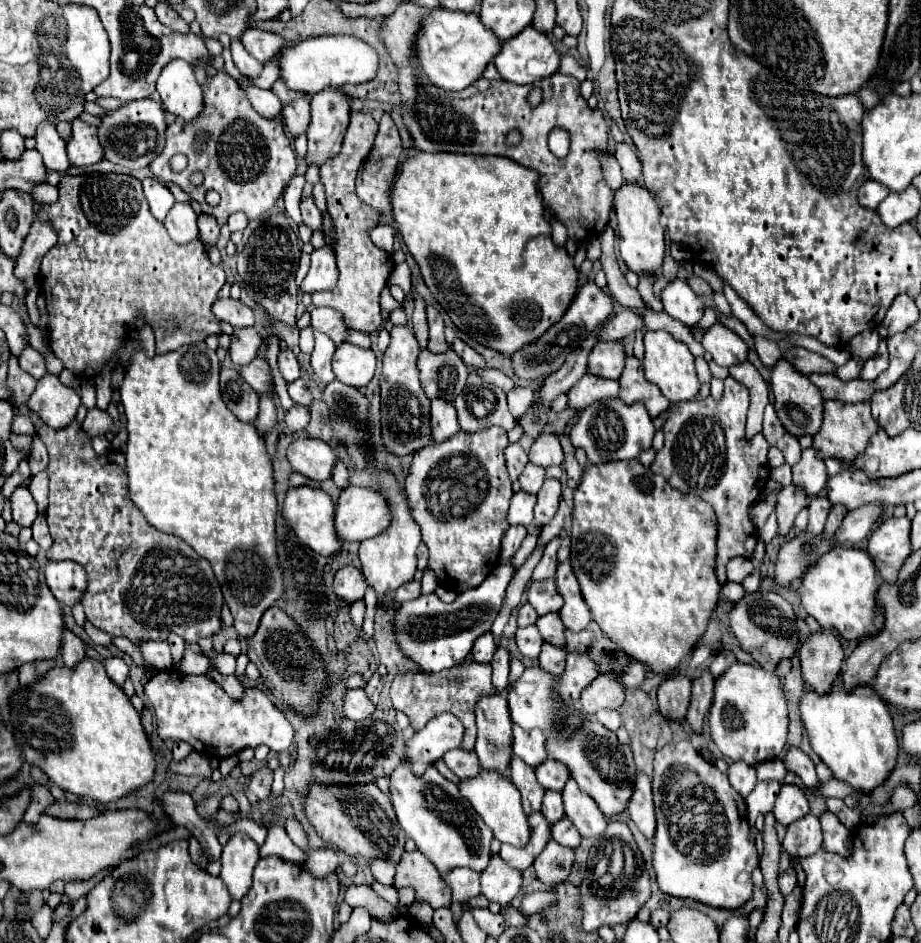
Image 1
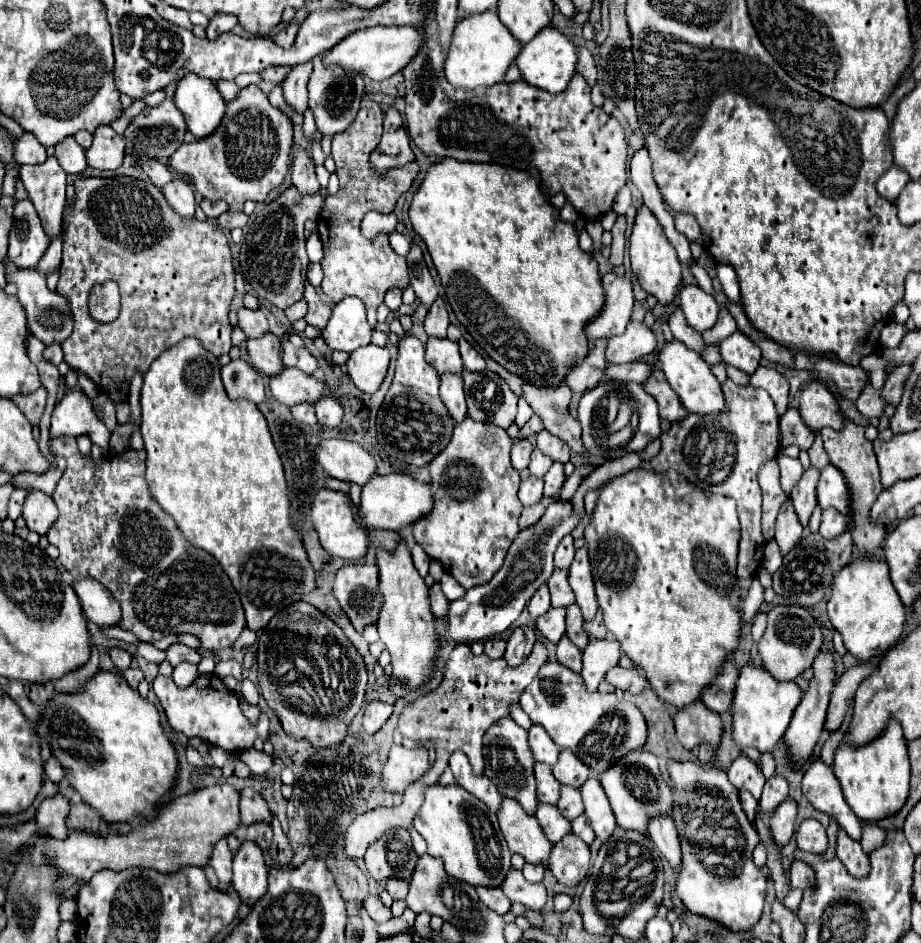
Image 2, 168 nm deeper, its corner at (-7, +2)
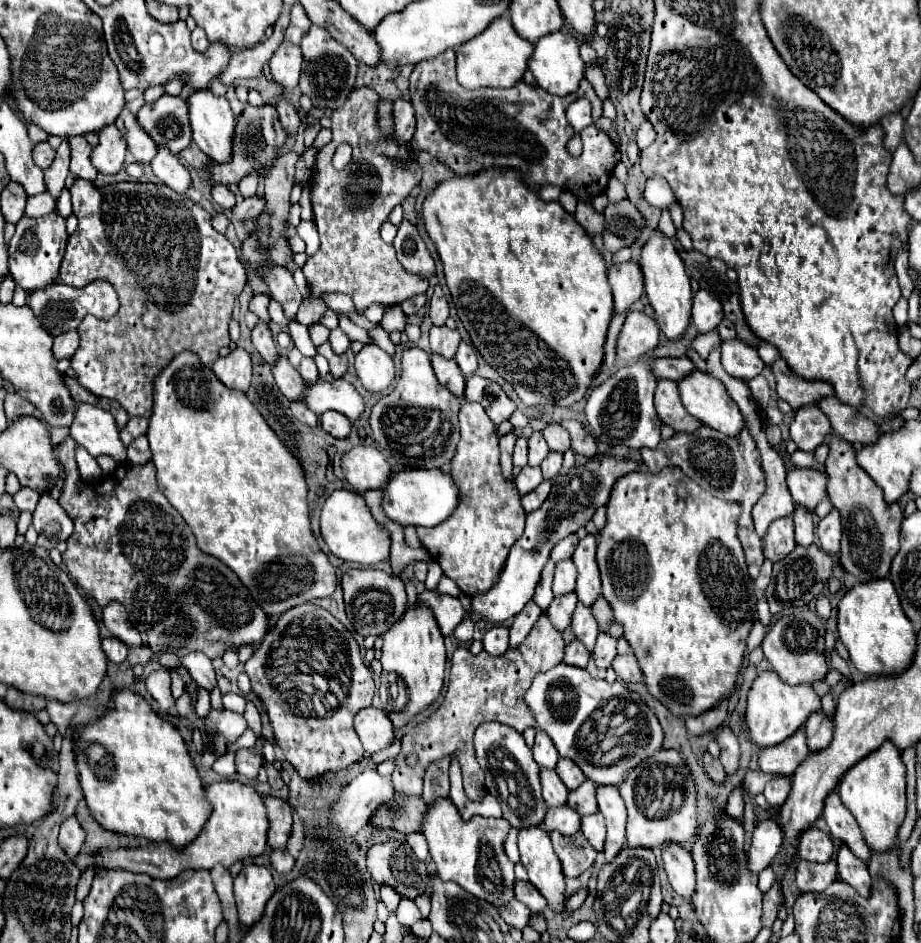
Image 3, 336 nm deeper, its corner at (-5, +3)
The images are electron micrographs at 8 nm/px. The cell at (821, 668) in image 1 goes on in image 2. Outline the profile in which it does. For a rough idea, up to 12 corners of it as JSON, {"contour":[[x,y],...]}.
{"contour":[[819,652],[809,688],[785,732],[801,766],[821,736],[837,682],[833,652]]}

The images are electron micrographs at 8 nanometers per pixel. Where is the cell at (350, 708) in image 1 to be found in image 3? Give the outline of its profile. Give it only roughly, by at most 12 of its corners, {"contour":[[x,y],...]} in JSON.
{"contour":[[365,707],[355,731],[367,755],[393,741],[383,709]]}

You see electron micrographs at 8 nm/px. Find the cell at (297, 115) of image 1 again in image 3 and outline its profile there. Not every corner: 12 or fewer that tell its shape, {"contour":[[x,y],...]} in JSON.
{"contour":[[283,41],[271,67],[283,89],[297,87],[303,63],[301,49]]}

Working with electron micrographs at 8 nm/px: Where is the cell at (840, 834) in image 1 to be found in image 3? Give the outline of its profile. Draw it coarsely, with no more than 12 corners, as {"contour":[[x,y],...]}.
{"contour":[[847,845],[837,853],[843,883],[871,895],[867,865]]}

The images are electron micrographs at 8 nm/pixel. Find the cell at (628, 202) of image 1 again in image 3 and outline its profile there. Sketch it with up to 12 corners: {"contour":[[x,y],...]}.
{"contour":[[653,231],[639,263],[663,335],[681,339],[693,291],[671,239]]}

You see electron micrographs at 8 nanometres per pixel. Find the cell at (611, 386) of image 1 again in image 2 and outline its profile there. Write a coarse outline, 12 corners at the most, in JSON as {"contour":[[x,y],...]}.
{"contour":[[649,362],[607,366],[605,380],[645,382]]}

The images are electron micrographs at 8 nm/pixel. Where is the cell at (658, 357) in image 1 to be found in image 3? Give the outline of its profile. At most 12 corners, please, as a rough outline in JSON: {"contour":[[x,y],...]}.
{"contour":[[713,375],[679,381],[685,409],[723,435],[743,431],[743,415]]}

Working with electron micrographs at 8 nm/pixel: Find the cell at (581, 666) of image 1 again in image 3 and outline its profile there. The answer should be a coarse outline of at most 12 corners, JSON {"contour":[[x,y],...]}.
{"contour":[[601,633],[593,655],[607,669],[617,655],[617,639]]}

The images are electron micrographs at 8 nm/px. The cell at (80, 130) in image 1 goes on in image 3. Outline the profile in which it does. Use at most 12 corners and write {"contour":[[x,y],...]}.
{"contour":[[115,125],[99,131],[91,153],[95,169],[115,175],[125,161],[127,143]]}

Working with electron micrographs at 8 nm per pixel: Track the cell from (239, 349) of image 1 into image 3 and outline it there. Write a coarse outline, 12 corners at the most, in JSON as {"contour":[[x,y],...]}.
{"contour":[[287,357],[273,365],[279,391],[289,401],[303,401],[305,381]]}

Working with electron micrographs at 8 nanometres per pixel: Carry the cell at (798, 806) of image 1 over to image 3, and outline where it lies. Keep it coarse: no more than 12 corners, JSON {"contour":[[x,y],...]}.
{"contour":[[761,821],[747,851],[749,871],[769,867],[779,853],[781,827]]}

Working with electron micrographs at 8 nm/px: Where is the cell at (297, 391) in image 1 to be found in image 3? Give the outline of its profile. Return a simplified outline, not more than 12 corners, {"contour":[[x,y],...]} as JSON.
{"contour":[[337,411],[321,417],[321,427],[337,439],[351,433],[351,421]]}

